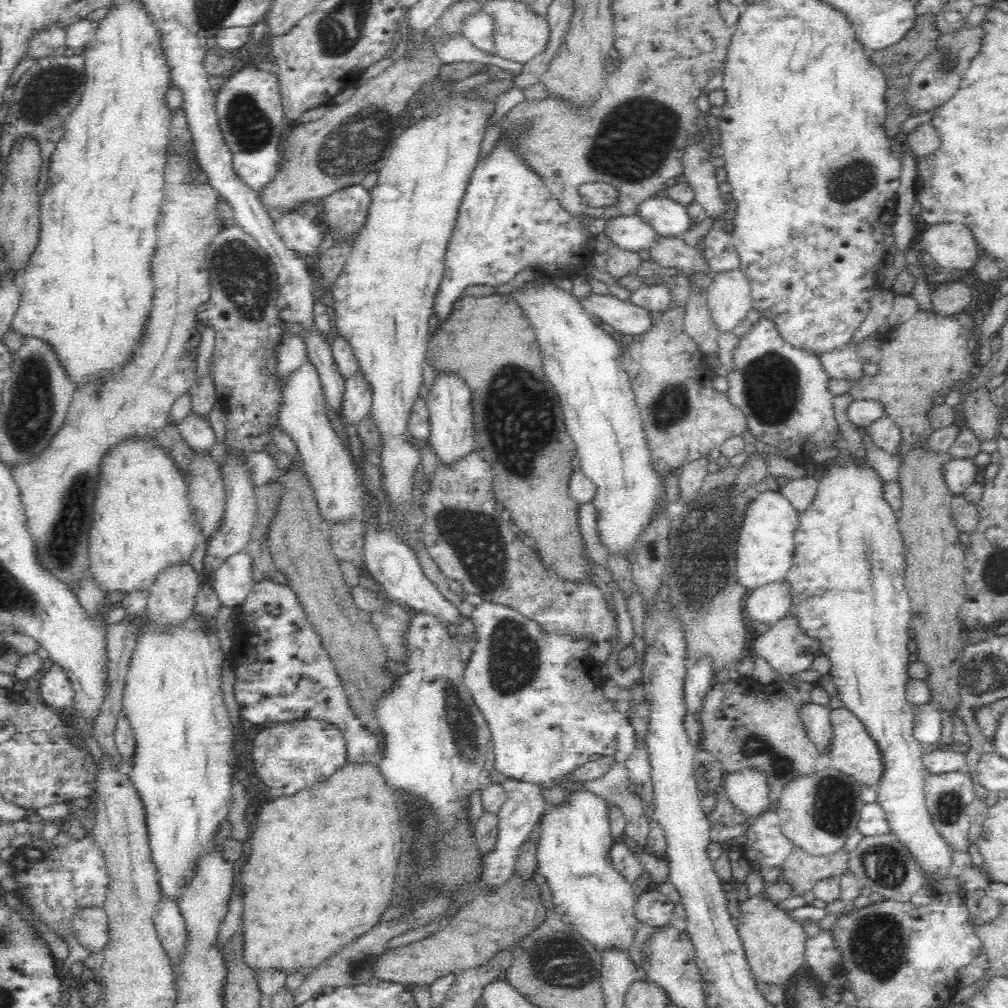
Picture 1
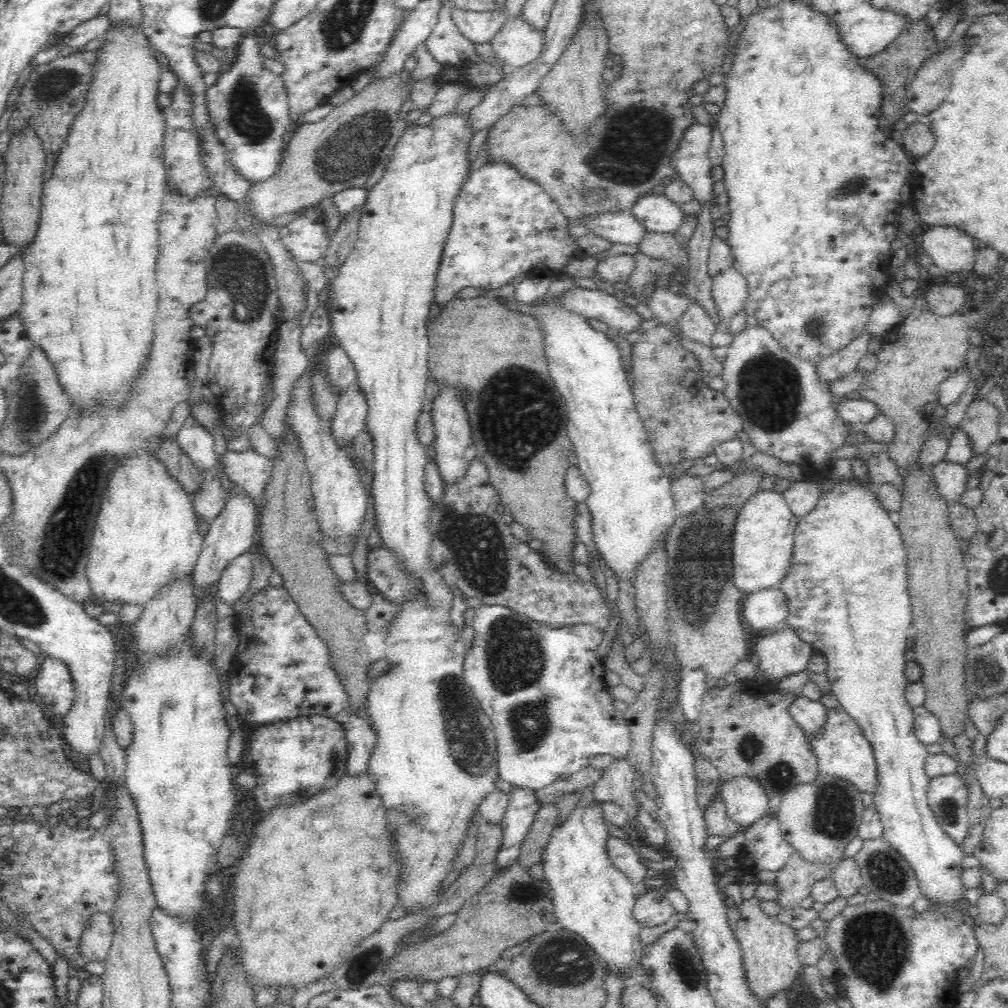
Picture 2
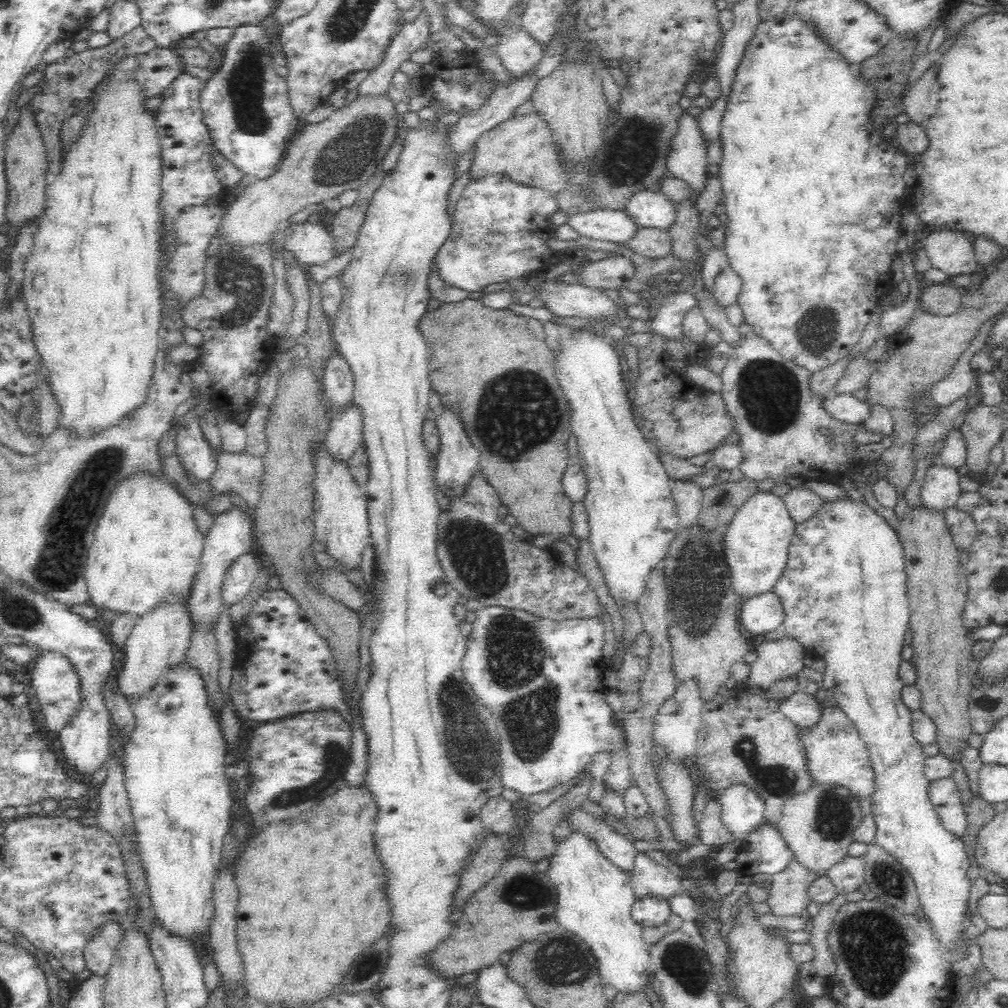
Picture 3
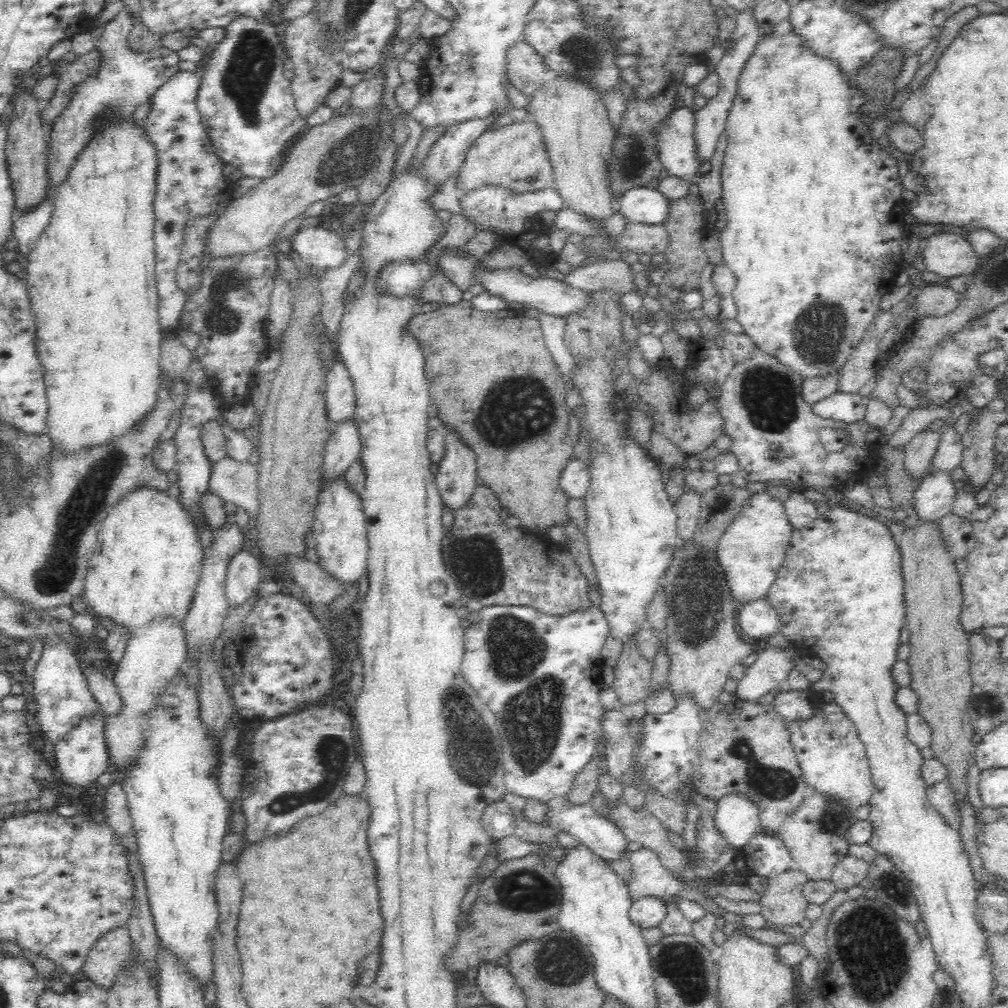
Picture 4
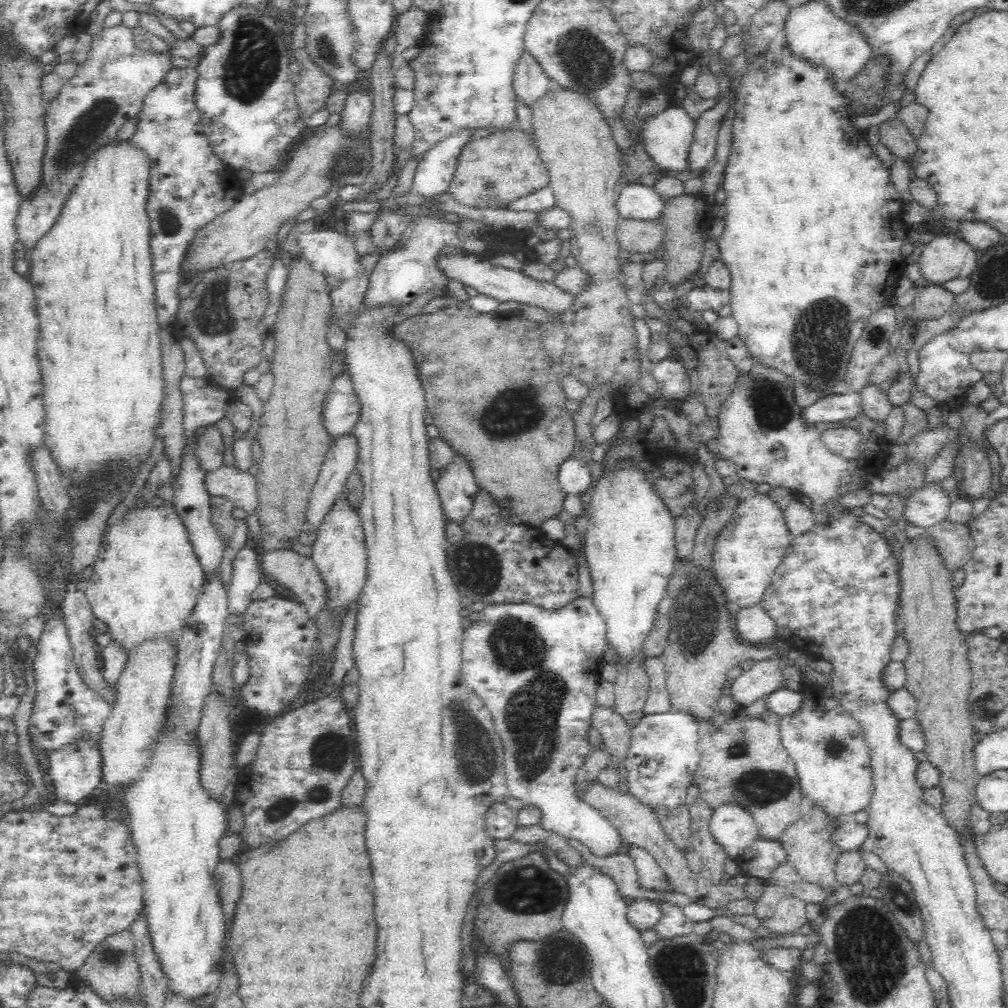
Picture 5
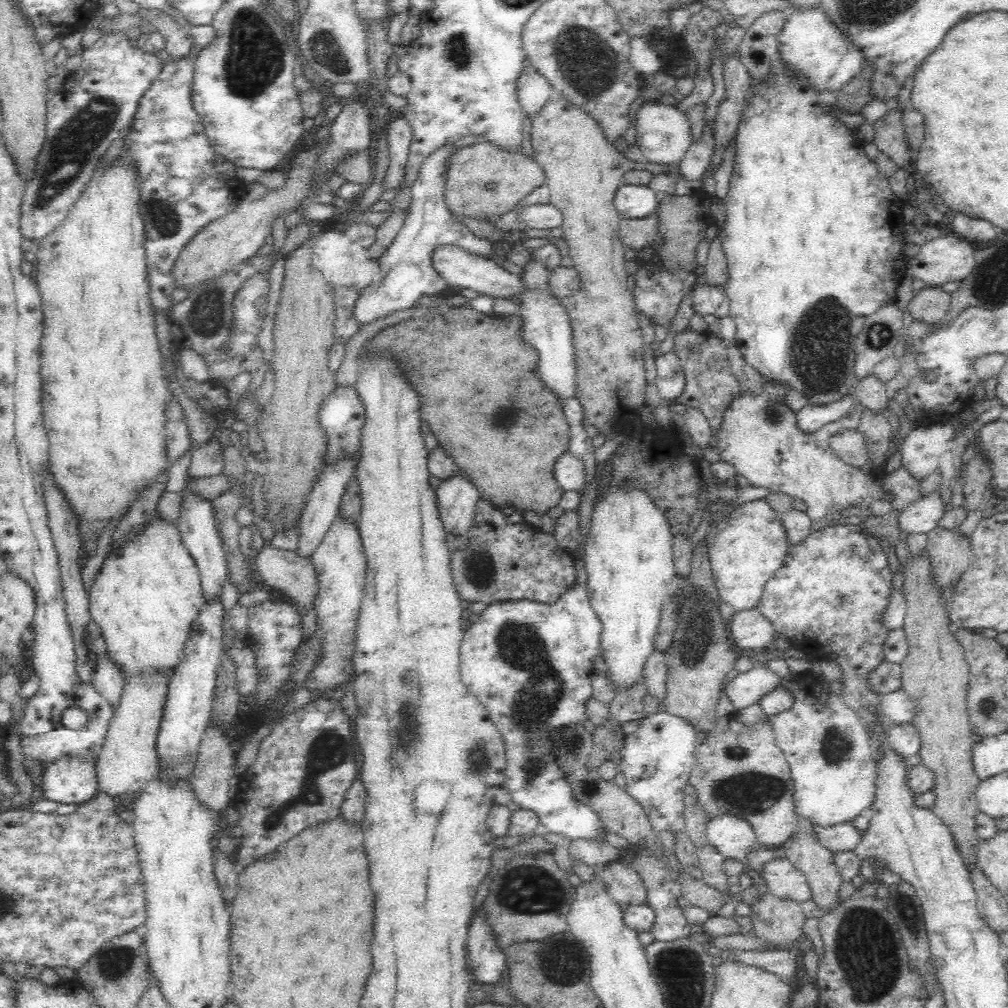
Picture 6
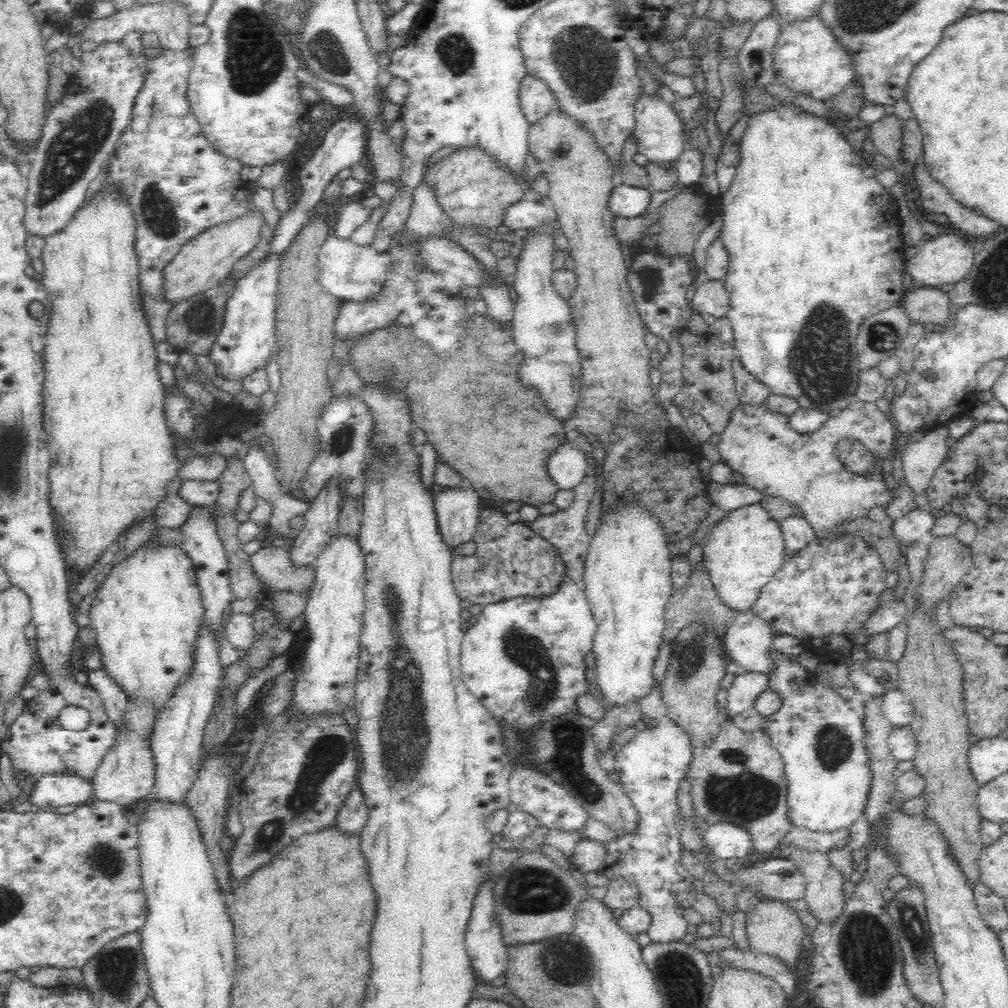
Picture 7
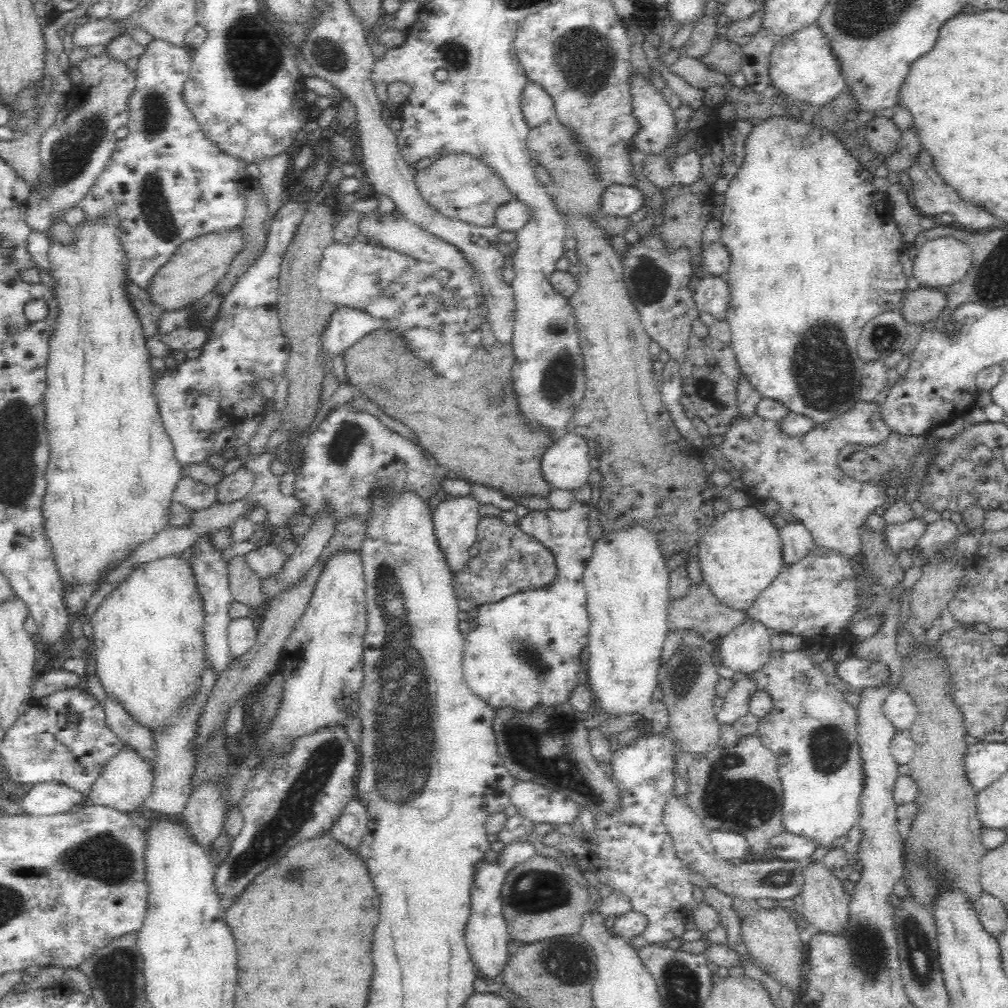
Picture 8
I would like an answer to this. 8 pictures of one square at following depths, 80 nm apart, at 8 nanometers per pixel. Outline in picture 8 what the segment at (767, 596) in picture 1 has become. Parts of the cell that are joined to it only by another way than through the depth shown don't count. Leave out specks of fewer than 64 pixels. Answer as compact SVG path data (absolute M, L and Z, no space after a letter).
M749 617L736 629L717 639L721 664L748 675L766 666L773 651L770 630Z

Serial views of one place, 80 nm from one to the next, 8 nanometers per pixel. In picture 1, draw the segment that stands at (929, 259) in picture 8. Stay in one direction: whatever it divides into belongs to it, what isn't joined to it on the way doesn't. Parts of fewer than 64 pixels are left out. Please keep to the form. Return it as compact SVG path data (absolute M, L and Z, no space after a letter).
M960 221L941 222L922 234L921 251L928 252L940 270L972 269L979 260L979 247L972 229Z

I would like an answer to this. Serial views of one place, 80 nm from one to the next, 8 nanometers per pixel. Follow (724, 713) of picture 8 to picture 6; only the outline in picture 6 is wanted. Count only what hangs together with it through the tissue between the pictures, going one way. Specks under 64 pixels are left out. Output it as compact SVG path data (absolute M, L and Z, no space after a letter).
M755 664L750 670L738 673L731 682L724 684L724 691L736 712L751 704L758 703L780 685L781 677L766 664Z

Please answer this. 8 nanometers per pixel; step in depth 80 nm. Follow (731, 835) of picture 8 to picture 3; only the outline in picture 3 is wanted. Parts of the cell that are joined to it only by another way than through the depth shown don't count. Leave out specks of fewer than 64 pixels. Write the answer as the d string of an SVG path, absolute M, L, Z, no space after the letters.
M736 783L724 787L716 798L722 805L722 820L732 832L733 839L742 842L748 832L754 830L756 826L760 826L766 822L764 817L765 802L762 795L755 788L746 785L746 783Z

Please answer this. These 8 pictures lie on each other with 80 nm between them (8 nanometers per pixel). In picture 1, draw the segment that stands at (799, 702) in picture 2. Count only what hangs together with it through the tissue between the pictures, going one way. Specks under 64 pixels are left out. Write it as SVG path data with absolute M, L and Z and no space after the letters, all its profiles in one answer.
M817 703L806 704L804 708L800 708L800 719L804 723L808 738L822 755L832 750L834 740L829 714L828 708Z

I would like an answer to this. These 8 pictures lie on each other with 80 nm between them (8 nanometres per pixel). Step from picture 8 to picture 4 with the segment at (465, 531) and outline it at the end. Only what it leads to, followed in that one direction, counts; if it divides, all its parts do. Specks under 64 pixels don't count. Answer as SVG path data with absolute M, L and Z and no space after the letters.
M443 425L443 430L445 430L443 434L443 457L437 462L438 472L436 472L435 484L441 494L441 502L454 510L462 506L462 503L467 501L471 492L474 492L474 488L476 488L478 455L474 449L466 444L462 435L454 427Z

